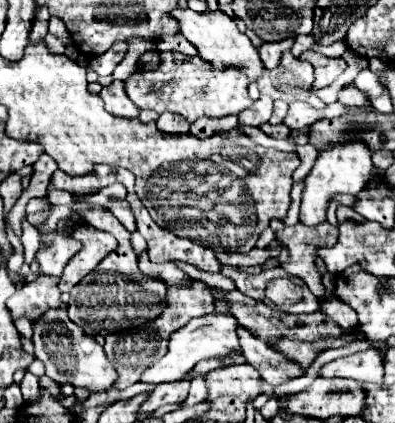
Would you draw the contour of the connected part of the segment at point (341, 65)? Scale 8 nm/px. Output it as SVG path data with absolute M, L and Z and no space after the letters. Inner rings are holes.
M311 50L303 52L299 58L307 60L315 68L315 82L311 86L311 92L317 92L317 90L329 86L347 66L343 58L327 58L327 56L321 56Z

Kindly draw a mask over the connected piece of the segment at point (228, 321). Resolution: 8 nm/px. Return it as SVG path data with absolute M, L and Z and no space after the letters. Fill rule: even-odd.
M231 312L207 314L207 316L201 316L201 318L193 318L189 324L185 324L181 330L177 330L177 332L173 332L169 336L167 354L161 360L157 360L153 366L145 368L145 372L141 374L139 382L159 384L159 382L181 380L199 360L225 356L231 350L239 350L241 352L241 346L237 342L237 334L235 334L237 326L239 326L239 322L233 318Z

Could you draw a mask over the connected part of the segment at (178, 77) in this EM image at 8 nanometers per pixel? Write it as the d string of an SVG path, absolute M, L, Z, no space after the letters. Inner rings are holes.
M161 52L159 66L155 70L137 70L125 80L125 92L139 108L149 108L155 112L173 112L183 116L187 122L195 122L201 116L221 118L239 114L253 104L247 92L249 78L241 70L215 70L209 62L195 58L183 58L181 54L171 54L165 58Z

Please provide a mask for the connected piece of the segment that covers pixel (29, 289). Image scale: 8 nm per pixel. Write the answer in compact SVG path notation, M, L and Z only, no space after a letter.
M39 276L37 280L21 286L13 298L9 298L7 306L13 314L13 320L27 314L31 320L39 318L47 308L61 306L61 290L57 286L59 278Z

